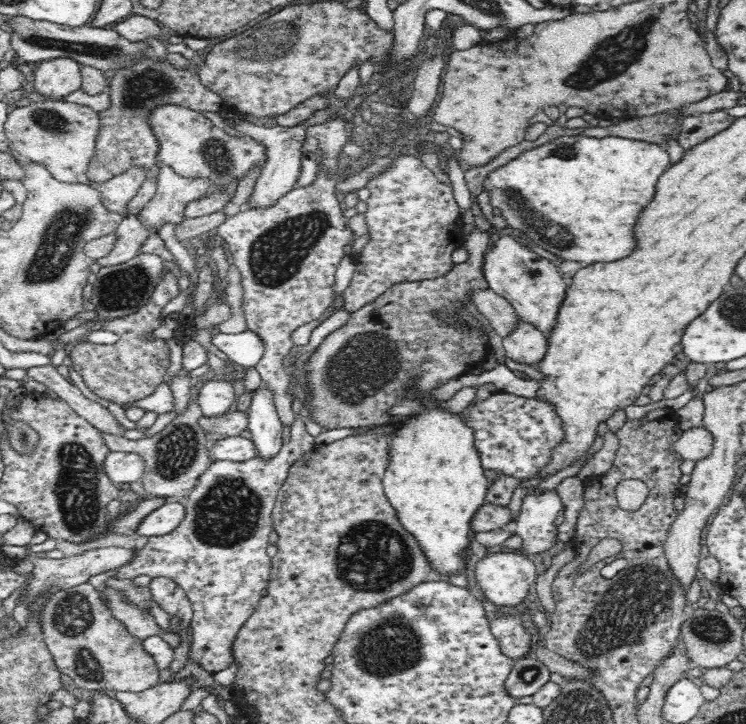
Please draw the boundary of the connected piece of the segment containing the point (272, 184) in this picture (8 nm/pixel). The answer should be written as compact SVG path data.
M332 108L330 110L318 110L305 122L292 127L280 125L264 127L264 125L258 126L246 121L225 118L224 122L232 128L235 128L238 132L244 132L244 134L256 140L256 142L265 146L264 168L262 168L261 176L258 178L256 186L254 186L253 193L248 197L247 206L266 208L276 204L276 201L280 200L284 194L290 192L295 187L295 183L301 174L303 144L307 137L306 128L308 126L318 126L318 124L323 125L324 122L328 122L328 120L332 120L332 118L337 118L338 116L338 110L332 110Z

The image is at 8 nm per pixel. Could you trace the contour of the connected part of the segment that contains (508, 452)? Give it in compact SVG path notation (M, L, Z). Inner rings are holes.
M497 392L483 401L473 402L463 412L466 426L474 431L476 451L485 472L510 475L518 479L536 478L551 460L552 449L562 442L562 419L555 408L534 398Z

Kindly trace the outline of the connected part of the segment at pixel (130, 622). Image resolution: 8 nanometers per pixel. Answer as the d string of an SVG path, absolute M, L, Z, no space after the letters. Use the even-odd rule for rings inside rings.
M106 587L105 593L108 596L106 606L110 608L111 614L124 623L127 631L132 636L143 641L149 636L160 635L174 649L179 647L181 643L178 634L166 632L158 627L154 617L150 615L148 610L128 603L120 593L116 593L110 587Z

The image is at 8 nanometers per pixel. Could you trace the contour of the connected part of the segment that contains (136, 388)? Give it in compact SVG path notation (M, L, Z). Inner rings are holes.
M170 272L162 274L147 304L136 313L102 321L103 330L118 334L117 342L113 344L80 342L68 352L72 360L72 368L82 376L90 392L116 404L130 404L154 394L158 385L164 382L166 370L170 366L169 350L166 347L166 340L154 338L153 341L146 341L144 334L160 326L164 318L161 317L162 309L179 294L178 278Z

